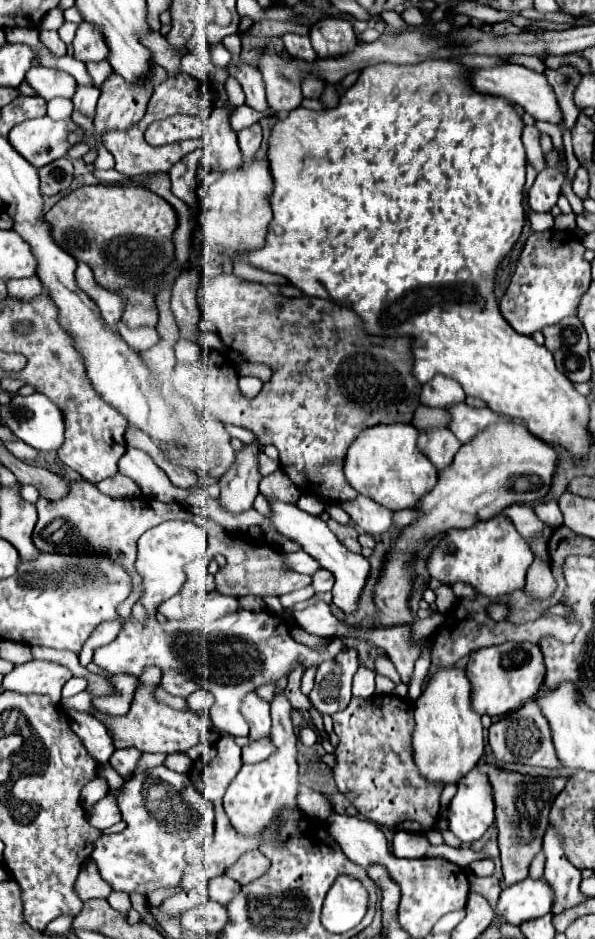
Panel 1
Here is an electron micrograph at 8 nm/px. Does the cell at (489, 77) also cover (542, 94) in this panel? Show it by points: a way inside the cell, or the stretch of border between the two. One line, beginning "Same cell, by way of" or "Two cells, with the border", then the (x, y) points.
Same cell, by way of (490, 76)

